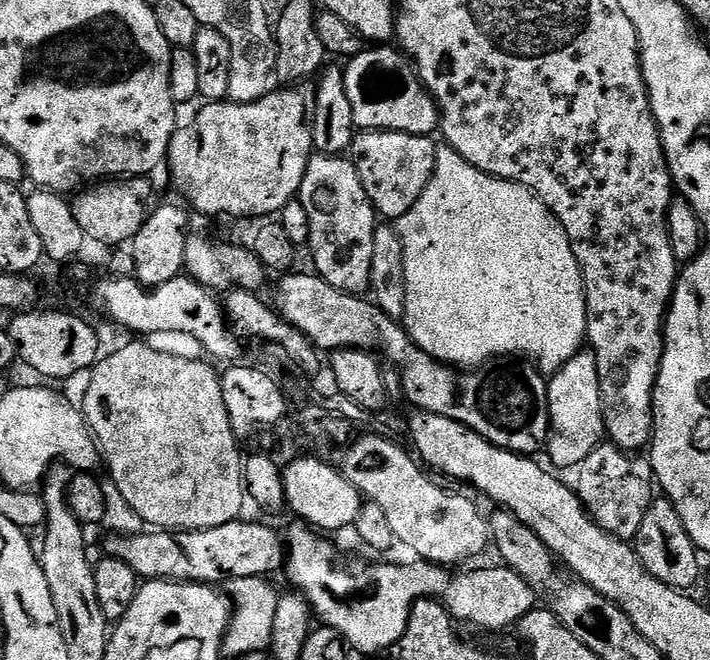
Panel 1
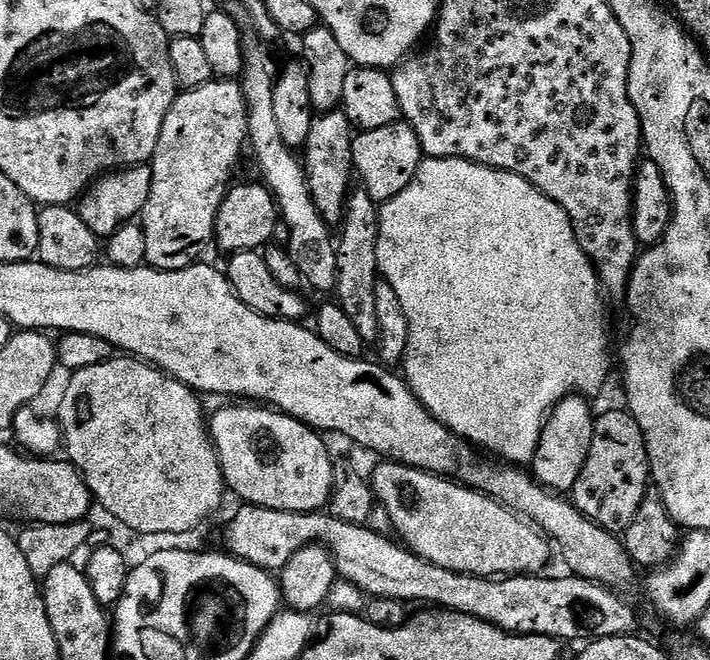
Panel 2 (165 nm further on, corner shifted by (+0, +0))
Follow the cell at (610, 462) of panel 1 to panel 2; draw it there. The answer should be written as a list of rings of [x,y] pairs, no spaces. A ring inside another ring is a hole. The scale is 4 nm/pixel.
[[[604,412],[595,417],[592,425],[592,441],[586,454],[586,462],[582,466],[582,474],[578,474],[578,482],[574,482],[570,499],[577,510],[588,520],[602,526],[607,532],[622,534],[634,522],[634,514],[638,514],[638,506],[642,506],[644,496],[650,487],[650,469],[648,467],[648,451],[642,430],[631,412]]]

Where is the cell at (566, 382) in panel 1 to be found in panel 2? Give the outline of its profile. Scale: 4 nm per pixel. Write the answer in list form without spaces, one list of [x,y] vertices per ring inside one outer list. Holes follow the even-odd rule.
[[[579,394],[567,396],[556,403],[556,407],[544,421],[544,428],[540,432],[540,445],[536,447],[536,456],[532,459],[530,472],[553,493],[571,493],[574,482],[578,482],[578,474],[582,474],[582,466],[590,450],[594,423],[594,411],[592,412],[588,404],[591,403]]]

